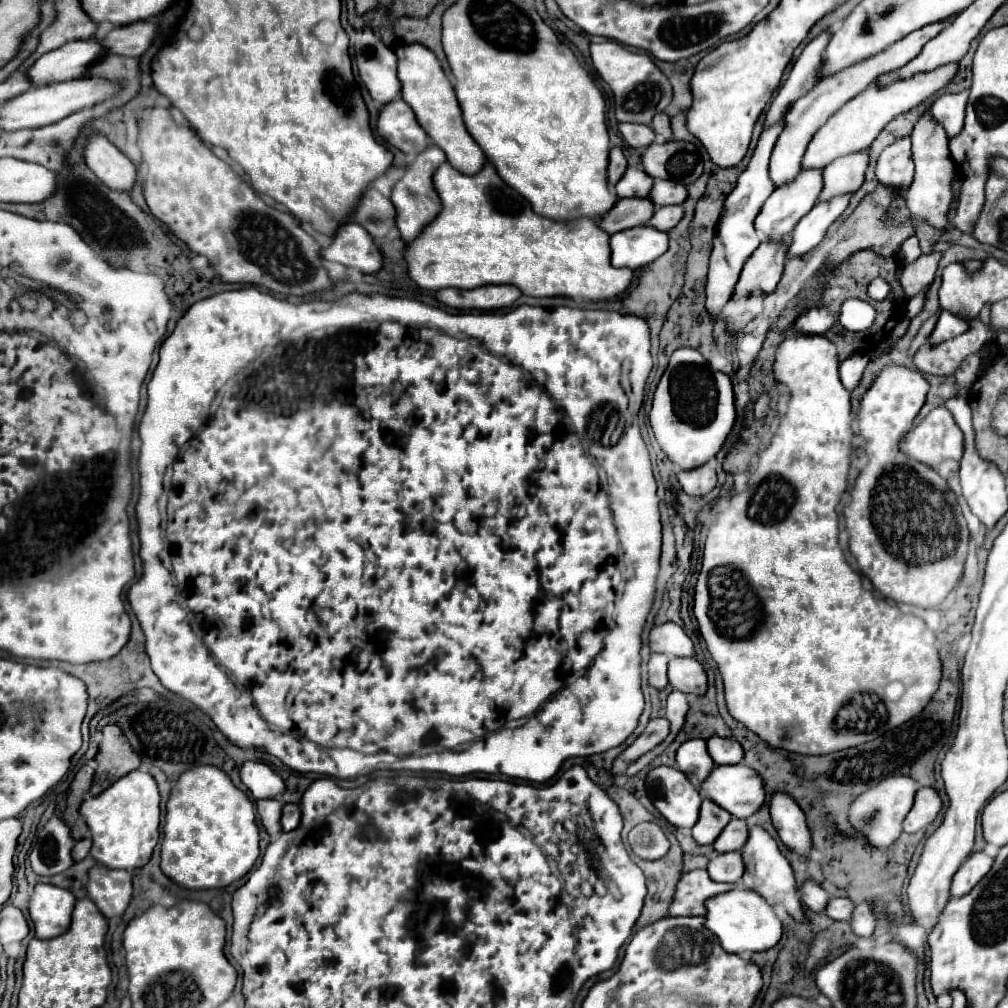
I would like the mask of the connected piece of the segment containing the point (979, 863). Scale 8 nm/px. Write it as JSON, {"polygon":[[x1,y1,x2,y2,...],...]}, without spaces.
{"polygon":[[973,852,959,868,959,872,953,876,951,882,951,896,959,898,971,892,971,888,989,872,993,866,993,858,989,858,983,852]]}

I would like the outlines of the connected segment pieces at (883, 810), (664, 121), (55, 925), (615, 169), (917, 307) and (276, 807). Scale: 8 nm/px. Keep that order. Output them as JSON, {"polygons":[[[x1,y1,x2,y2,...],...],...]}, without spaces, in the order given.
{"polygons":[[[889,776,853,800,849,808,849,822,867,838,869,846,887,850,901,834,901,822,913,806,917,788,917,782,909,776]],[[657,114,657,116,653,118,653,122,651,122,651,128,653,128,653,132,655,132,655,136,657,136,659,142,667,142,667,140,673,138,673,136,671,136,669,116,667,116,667,114]],[[37,884,35,892,29,900,29,916,35,924,37,938,55,938,63,934,71,924,71,912,75,906,75,896,69,890,63,890,53,884]],[[613,146,609,150,609,166,607,166,607,184,609,184,609,188,613,188,617,184,617,180,621,178,621,172,625,172,625,166,627,166,627,160,625,160,621,148]],[[925,292,917,294,915,298,911,298,911,300,907,302,907,318,913,318,917,312,923,310,923,300,925,300]],[[267,798,267,800,257,800,257,812,259,812,259,818,267,830,269,836,275,836,281,832,281,808,283,804,277,800,277,798]]]}

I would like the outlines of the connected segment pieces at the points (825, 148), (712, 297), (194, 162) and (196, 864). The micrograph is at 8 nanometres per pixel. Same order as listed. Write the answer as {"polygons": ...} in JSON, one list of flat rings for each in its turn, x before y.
{"polygons":[[[945,64,933,72,923,72,919,76,913,76,901,84,893,84,893,88,883,88,881,92,873,92,873,88,865,88,865,92,857,94,841,112,835,112,827,124,815,132,813,140,807,146,807,152,801,162,801,170,823,170,827,164,831,164,835,158,861,152,871,146,871,142,877,138,877,134,885,128,887,122,891,122,897,114,903,114,917,104,921,104,925,98,929,98,933,92,941,90,957,72,957,64]],[[769,128,769,132,761,134,749,166,741,172,733,192,725,198,723,214,719,218,719,224,717,224,717,230,713,236,713,252,711,252,711,260,709,260,709,274,707,274,707,288,705,288,707,310,713,316,719,316,723,306,731,300,733,288,739,280,739,272,741,272,743,264,761,244,761,238,757,236,753,222,755,222,757,212,761,210,763,202,773,192,773,184,769,184,769,156,771,156,773,144,779,134,781,134,781,128]],[[153,106,149,116,139,120,137,146,147,164,143,196,151,214,167,224,191,252,207,256,223,282,261,284,291,296,331,286,319,262,317,240,291,214,267,206,227,162,203,146,191,128,177,124,167,108]],[[215,766,185,770,171,790,165,814,161,870,189,890,223,888,245,876,259,858,255,808,229,776]]]}

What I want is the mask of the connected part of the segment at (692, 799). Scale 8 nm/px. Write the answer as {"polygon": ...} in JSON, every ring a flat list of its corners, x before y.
{"polygon":[[671,766,651,768,645,784,647,796,667,822,675,828,693,828,703,798,681,770]]}

